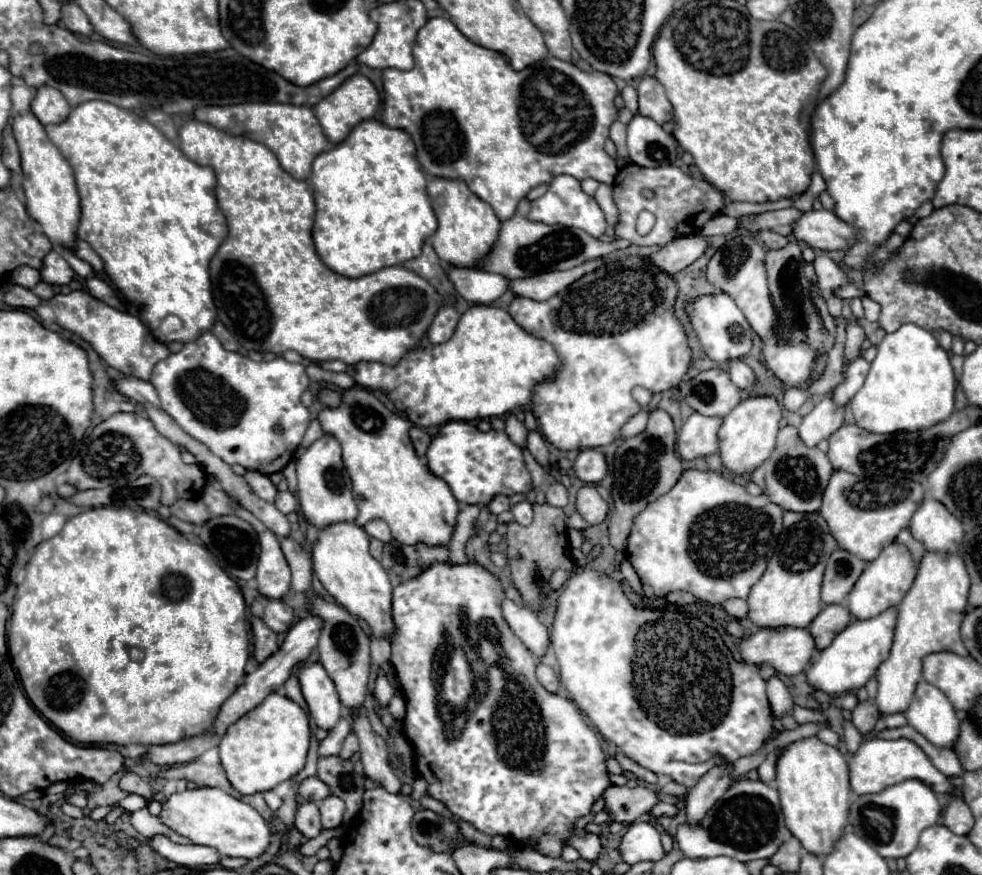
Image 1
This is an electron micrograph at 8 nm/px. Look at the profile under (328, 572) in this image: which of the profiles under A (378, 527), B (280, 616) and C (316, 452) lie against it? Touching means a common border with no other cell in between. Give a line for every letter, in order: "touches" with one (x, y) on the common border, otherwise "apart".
A: touches (366, 532)
B: apart
C: touches (336, 523)

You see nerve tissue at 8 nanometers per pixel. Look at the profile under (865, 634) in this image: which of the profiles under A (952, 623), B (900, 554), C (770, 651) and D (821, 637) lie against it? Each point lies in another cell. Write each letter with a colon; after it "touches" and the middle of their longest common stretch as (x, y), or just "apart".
A: touches (891, 643)
B: touches (874, 616)
C: touches (810, 661)
D: touches (834, 636)

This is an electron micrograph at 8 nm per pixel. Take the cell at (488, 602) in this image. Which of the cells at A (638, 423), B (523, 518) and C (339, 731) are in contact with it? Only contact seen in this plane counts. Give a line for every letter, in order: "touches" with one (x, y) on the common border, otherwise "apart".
A: apart
B: apart
C: apart

